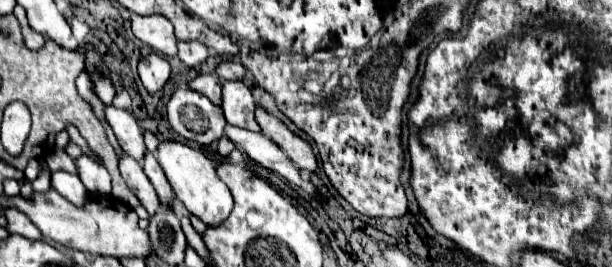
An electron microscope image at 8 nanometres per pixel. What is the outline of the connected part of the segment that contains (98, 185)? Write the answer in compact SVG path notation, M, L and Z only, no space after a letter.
M80 156L76 164L80 168L80 180L90 194L110 194L112 192L110 174L102 164L96 164L88 156Z

